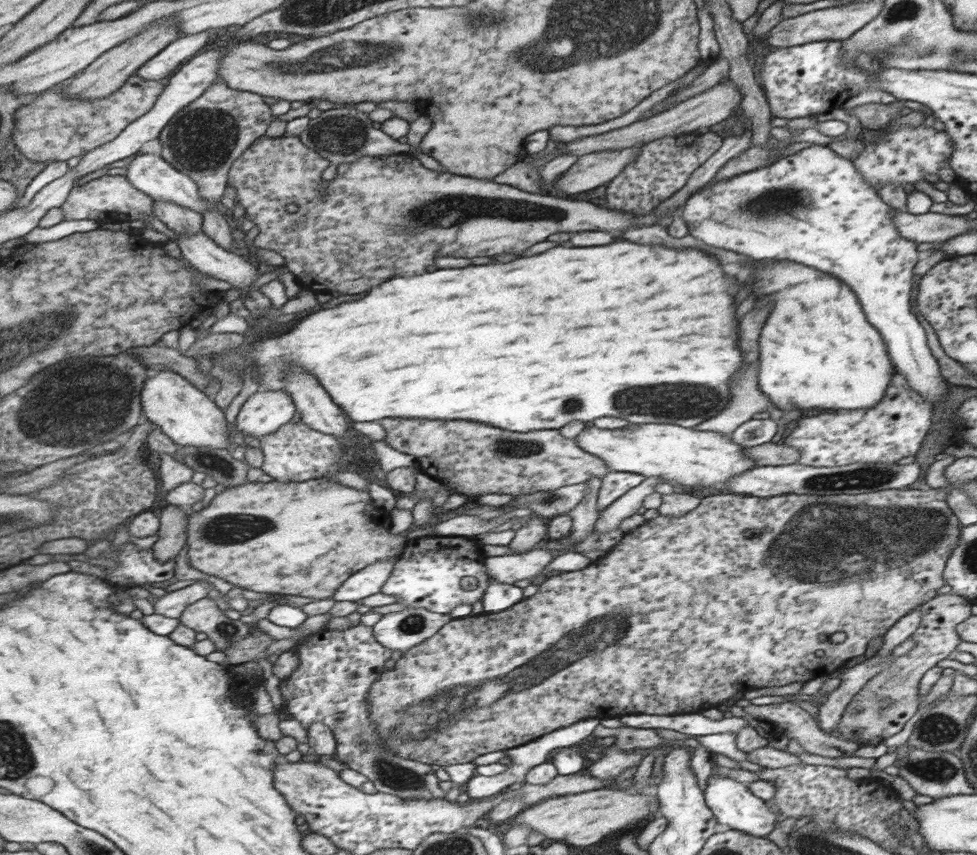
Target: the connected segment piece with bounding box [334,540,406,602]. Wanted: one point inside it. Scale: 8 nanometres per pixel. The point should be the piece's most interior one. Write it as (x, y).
(369, 580)

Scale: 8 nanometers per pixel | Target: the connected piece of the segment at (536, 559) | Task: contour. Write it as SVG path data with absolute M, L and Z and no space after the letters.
M532 549L524 553L499 553L487 558L490 578L502 584L532 578L540 574L552 562L549 549Z

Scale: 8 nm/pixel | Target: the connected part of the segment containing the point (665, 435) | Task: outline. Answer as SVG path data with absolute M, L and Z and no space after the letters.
M629 423L625 428L616 430L600 430L591 424L591 427L582 430L575 440L585 452L600 458L609 471L643 474L645 478L662 477L666 482L674 480L674 482L678 482L682 486L690 486L690 488L694 488L694 486L696 488L712 488L714 484L720 488L720 484L724 484L728 478L754 468L754 459L742 454L742 450L746 450L746 446L736 444L731 438L730 435L698 431L674 424Z

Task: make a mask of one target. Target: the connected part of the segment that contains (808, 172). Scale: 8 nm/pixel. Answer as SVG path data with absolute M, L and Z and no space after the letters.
M812 145L772 162L767 167L711 185L694 193L683 206L680 215L687 224L689 234L710 246L746 254L754 260L790 258L794 262L830 272L840 280L846 280L846 284L850 284L850 288L854 288L854 292L862 296L862 304L866 304L866 312L870 312L874 328L882 330L881 334L887 342L895 370L905 376L910 388L920 393L926 402L935 404L943 400L948 386L940 378L938 362L926 344L926 332L922 324L910 312L910 292L915 277L913 270L919 261L916 248L918 242L901 236L893 223L893 214L898 213L898 210L878 198L879 194L872 190L852 160L842 158L826 145Z

